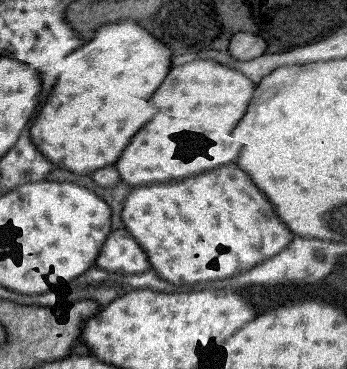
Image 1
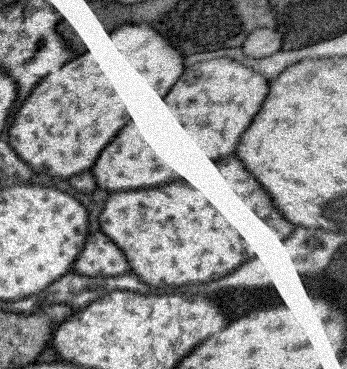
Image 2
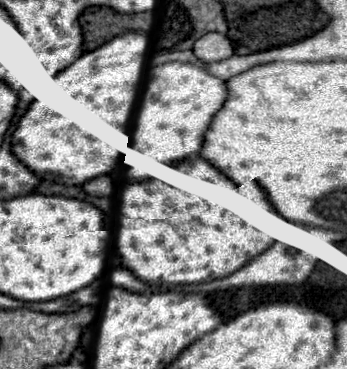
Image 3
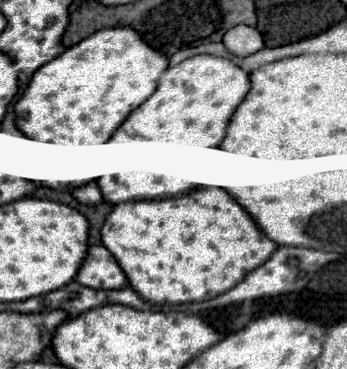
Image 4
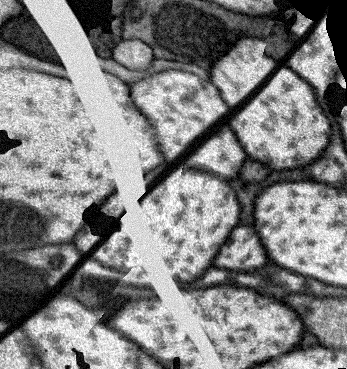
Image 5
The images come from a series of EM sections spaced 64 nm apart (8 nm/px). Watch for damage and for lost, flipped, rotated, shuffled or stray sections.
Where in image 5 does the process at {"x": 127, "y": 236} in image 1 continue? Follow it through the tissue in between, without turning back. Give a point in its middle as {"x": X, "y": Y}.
{"x": 240, "y": 253}

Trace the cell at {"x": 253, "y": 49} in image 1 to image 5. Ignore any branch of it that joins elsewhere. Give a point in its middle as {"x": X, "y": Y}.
{"x": 133, "y": 54}

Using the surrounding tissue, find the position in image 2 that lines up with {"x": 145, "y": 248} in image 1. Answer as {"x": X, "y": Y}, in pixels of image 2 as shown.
{"x": 128, "y": 251}

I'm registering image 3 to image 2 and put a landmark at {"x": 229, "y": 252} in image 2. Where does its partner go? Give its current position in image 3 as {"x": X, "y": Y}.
{"x": 236, "y": 251}

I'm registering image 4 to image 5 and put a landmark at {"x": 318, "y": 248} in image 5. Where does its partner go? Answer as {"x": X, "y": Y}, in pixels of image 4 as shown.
{"x": 25, "y": 266}

